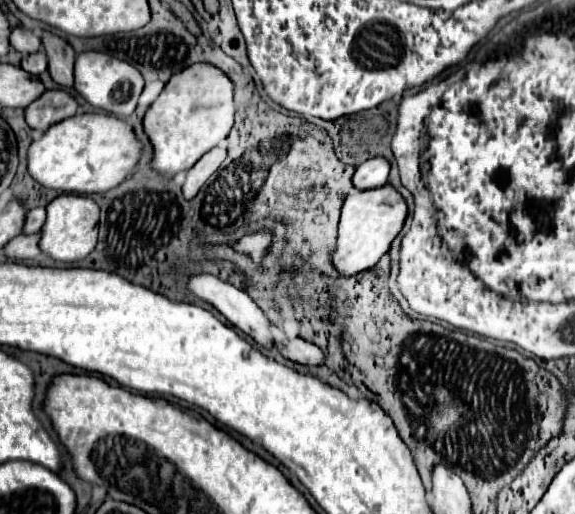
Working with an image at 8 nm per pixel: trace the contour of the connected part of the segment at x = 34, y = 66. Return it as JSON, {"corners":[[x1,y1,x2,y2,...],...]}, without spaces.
{"corners":[[40,51,40,53,34,53,34,55,28,55,22,59,22,65,20,65,24,71,28,71,30,75,38,77,46,71,46,53]]}

